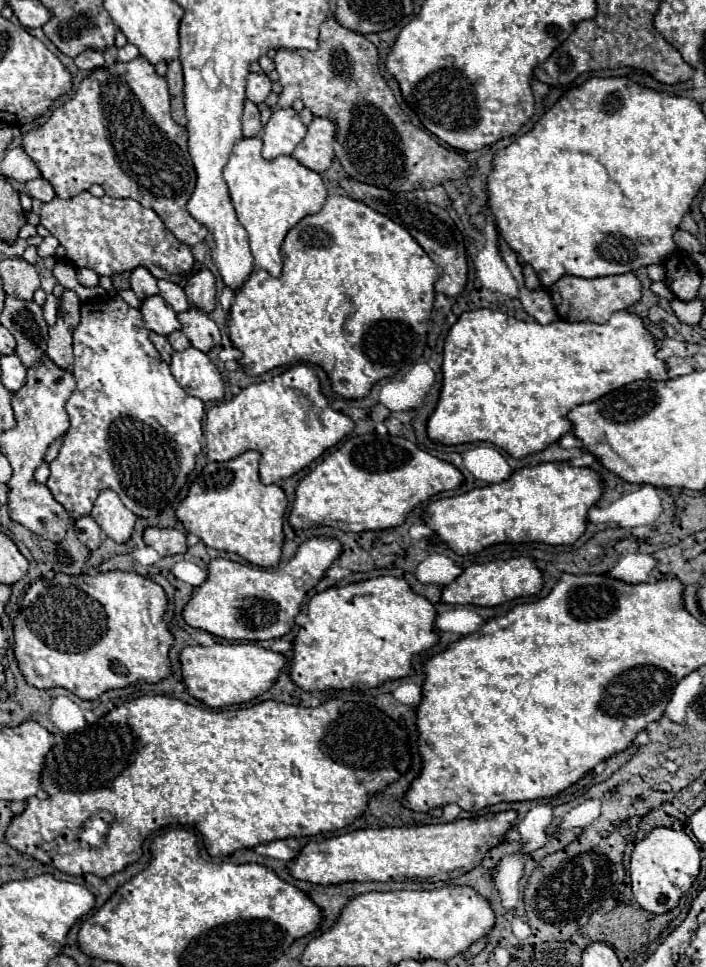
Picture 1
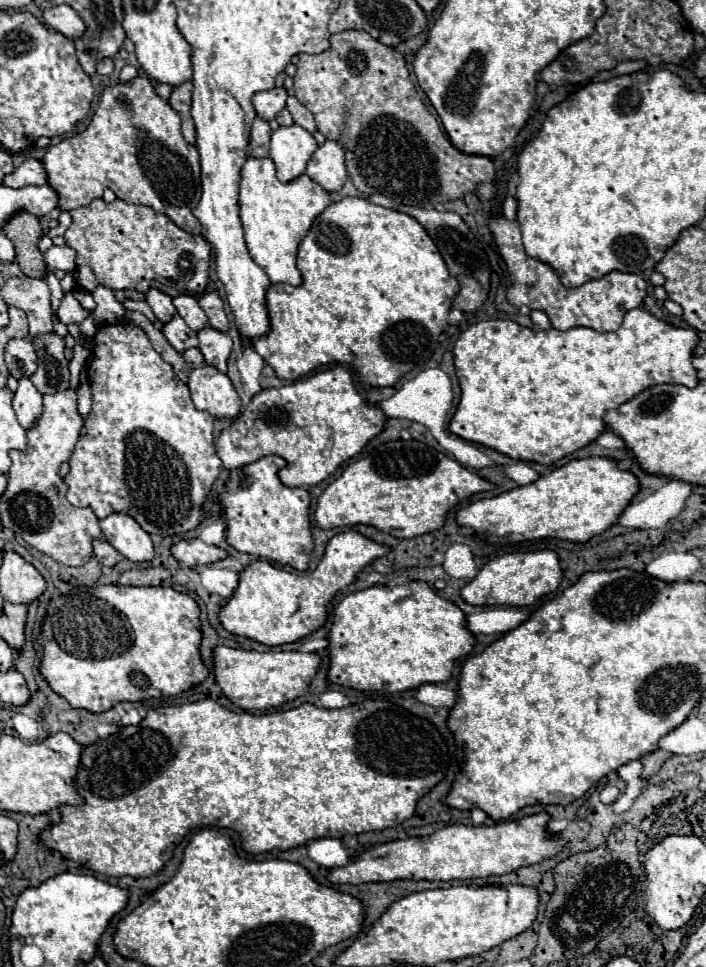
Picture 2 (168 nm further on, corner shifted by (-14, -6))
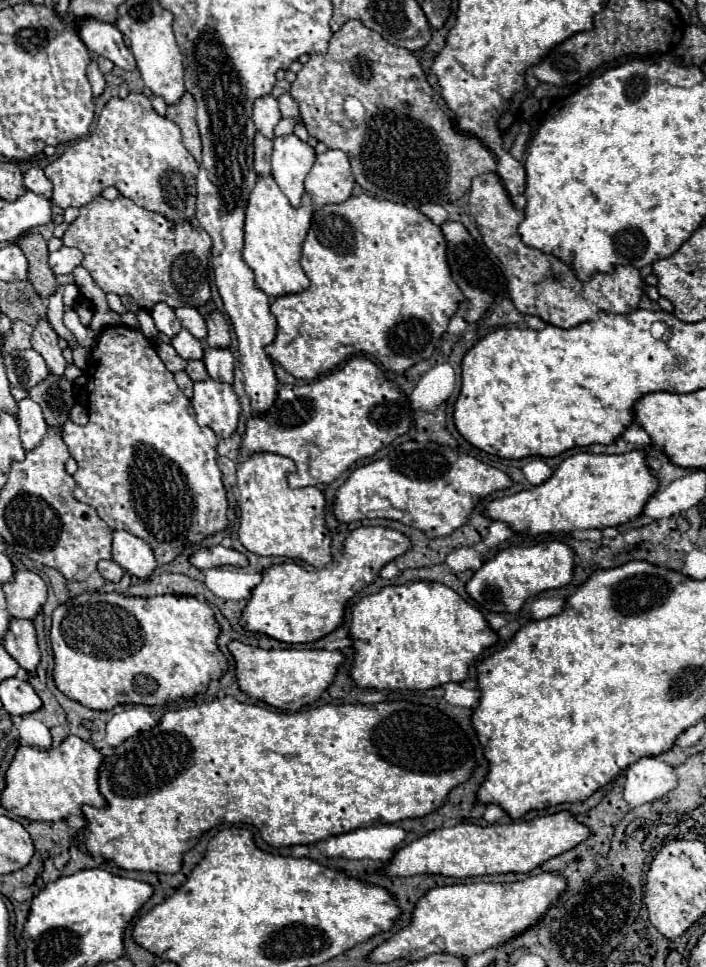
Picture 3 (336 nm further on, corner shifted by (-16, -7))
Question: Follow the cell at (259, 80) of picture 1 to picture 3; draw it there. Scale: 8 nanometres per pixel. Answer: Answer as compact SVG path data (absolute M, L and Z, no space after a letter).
M272 94L262 96L262 98L258 98L258 100L254 102L254 116L252 116L252 120L254 120L254 124L256 124L256 130L262 132L264 136L274 138L272 130L274 130L274 126L280 122L280 118L282 118L282 116L280 116L278 100L276 100Z

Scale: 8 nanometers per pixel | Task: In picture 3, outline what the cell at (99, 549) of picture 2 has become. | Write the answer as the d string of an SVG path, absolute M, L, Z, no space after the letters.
M100 560L98 562L98 572L110 582L118 582L122 578L122 574L124 574L124 570L114 560Z

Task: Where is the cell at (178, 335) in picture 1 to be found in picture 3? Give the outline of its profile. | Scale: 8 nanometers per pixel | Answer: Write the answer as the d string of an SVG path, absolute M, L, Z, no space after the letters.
M188 360L188 366L186 366L186 372L192 380L204 380L208 378L208 372L206 372L206 366L202 360Z

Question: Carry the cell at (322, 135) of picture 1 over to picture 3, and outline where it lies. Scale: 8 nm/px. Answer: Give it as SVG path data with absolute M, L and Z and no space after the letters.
M326 150L316 156L304 186L306 192L312 194L312 202L316 206L348 200L354 186L348 156L342 150Z

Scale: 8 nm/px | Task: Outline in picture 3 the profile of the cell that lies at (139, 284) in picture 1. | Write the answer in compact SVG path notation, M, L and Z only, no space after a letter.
M158 302L154 308L152 308L152 318L154 318L154 322L156 322L156 328L160 330L160 332L164 332L166 336L176 336L178 332L180 332L180 320L176 318L176 314L174 314L174 310L166 304L166 302Z

